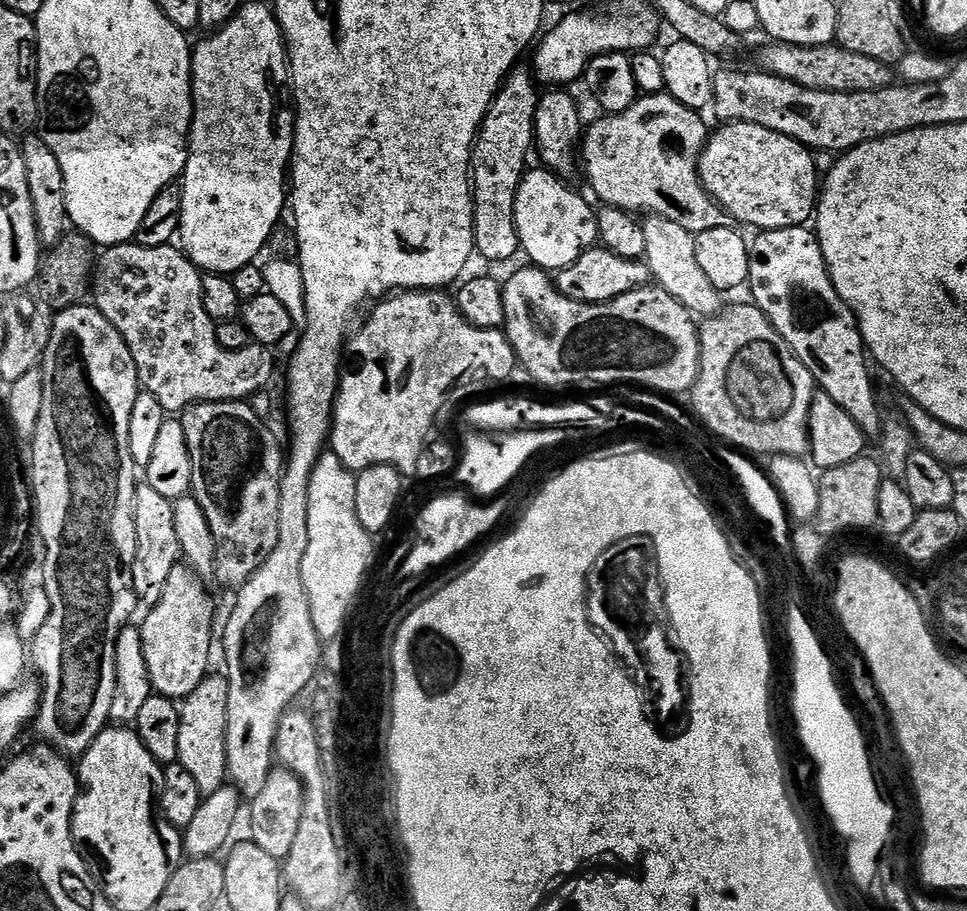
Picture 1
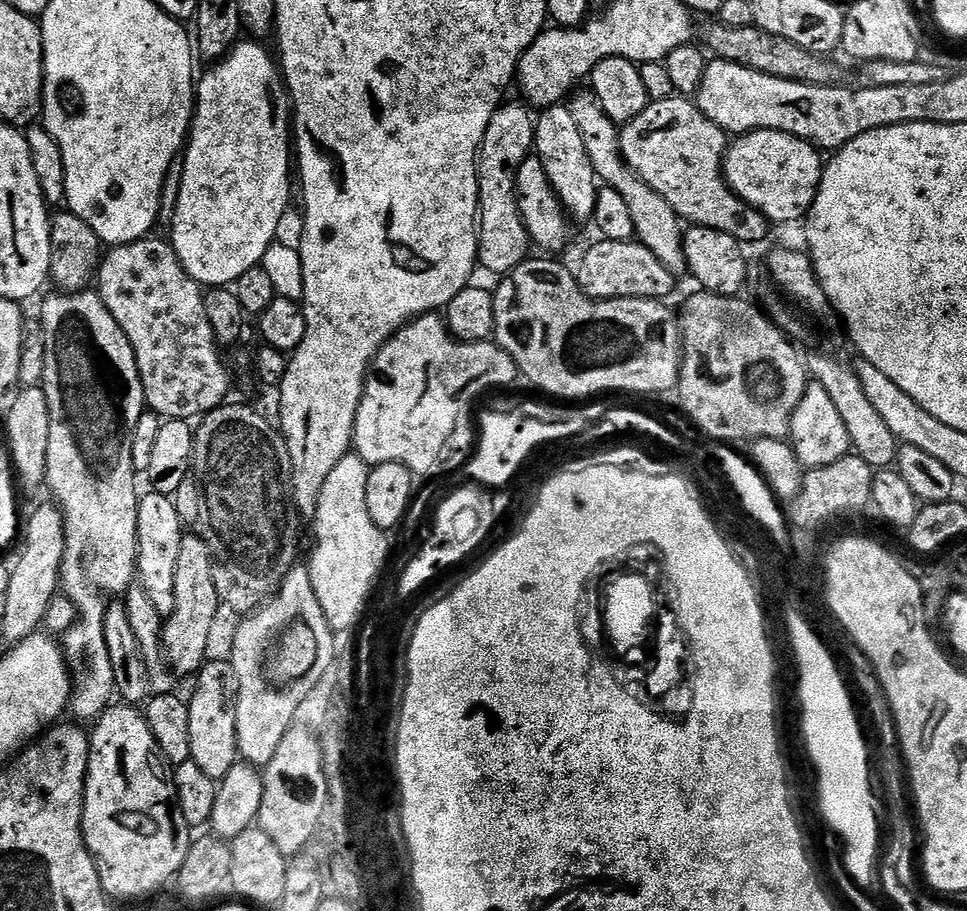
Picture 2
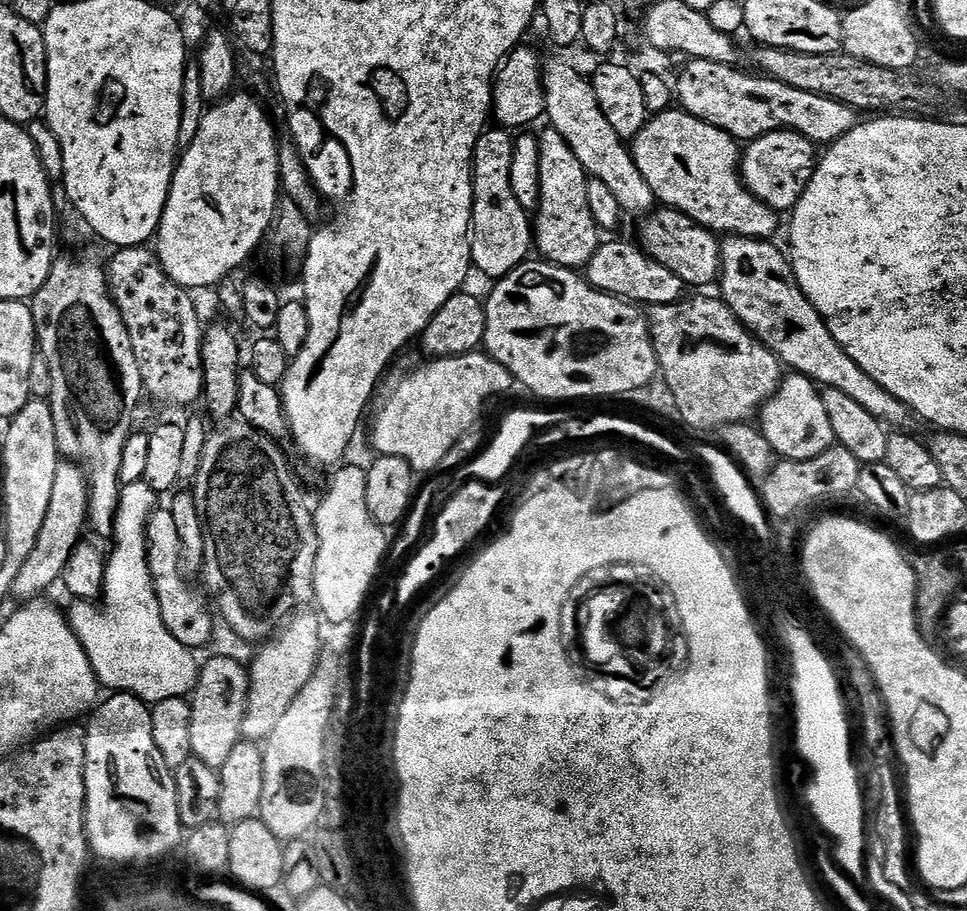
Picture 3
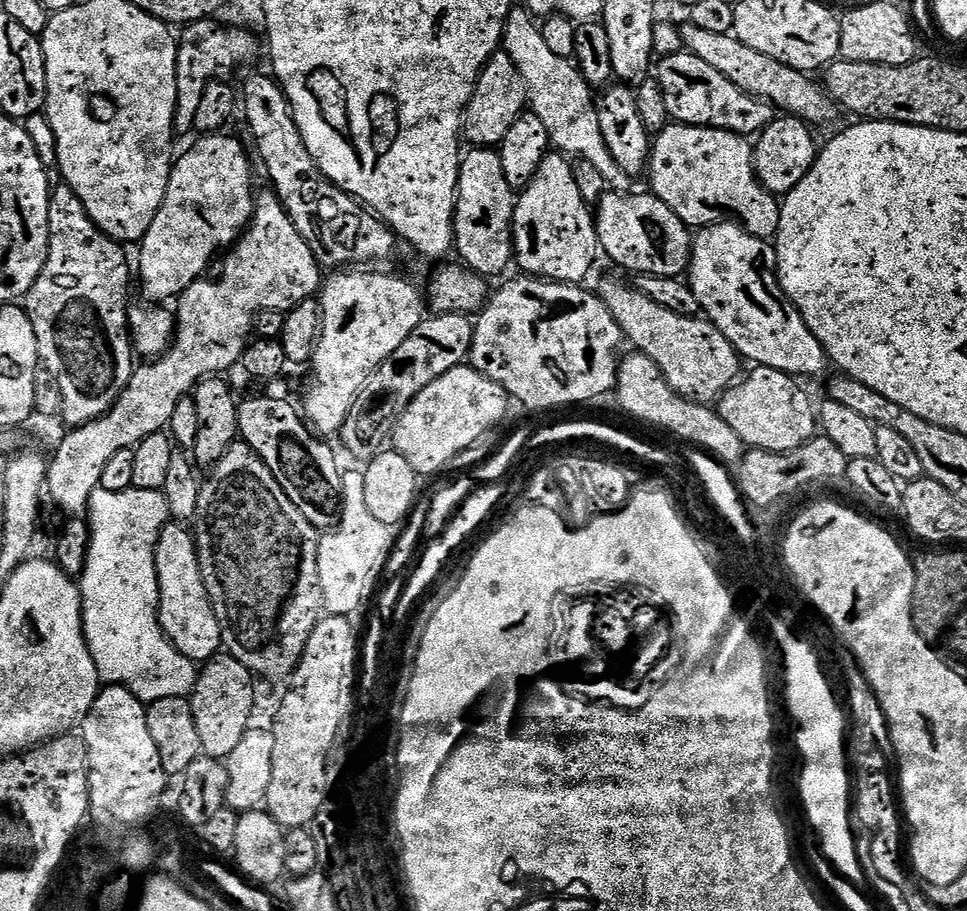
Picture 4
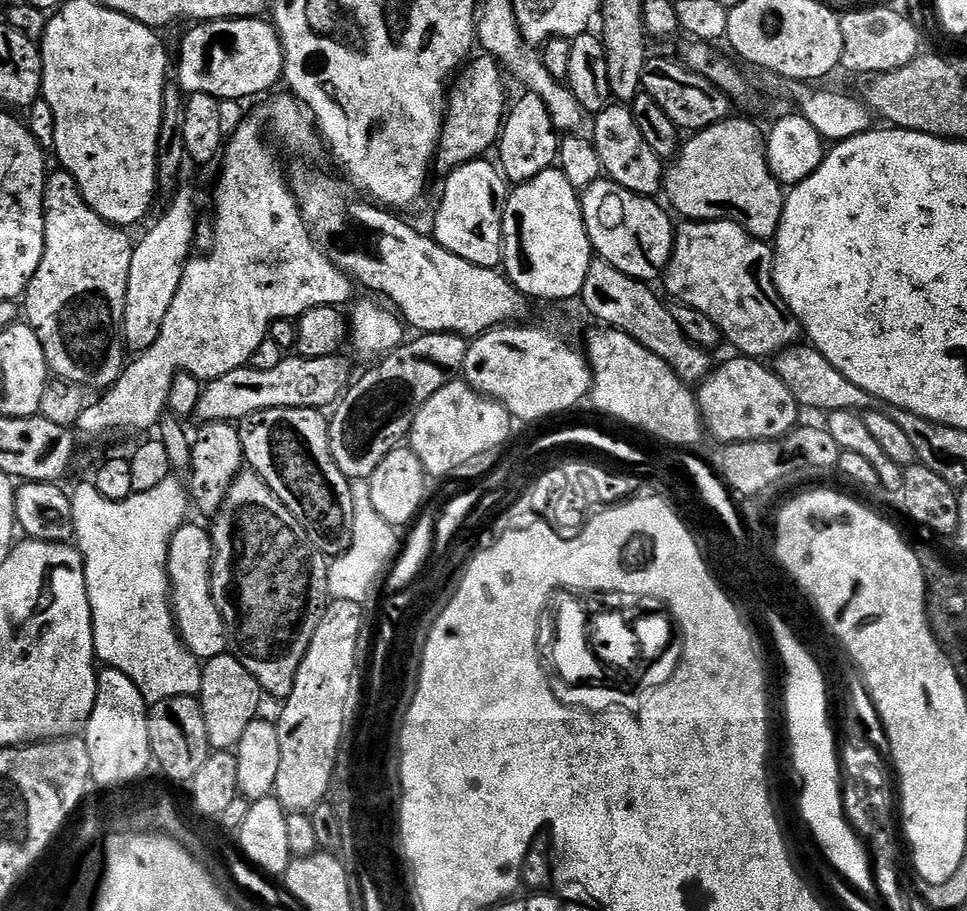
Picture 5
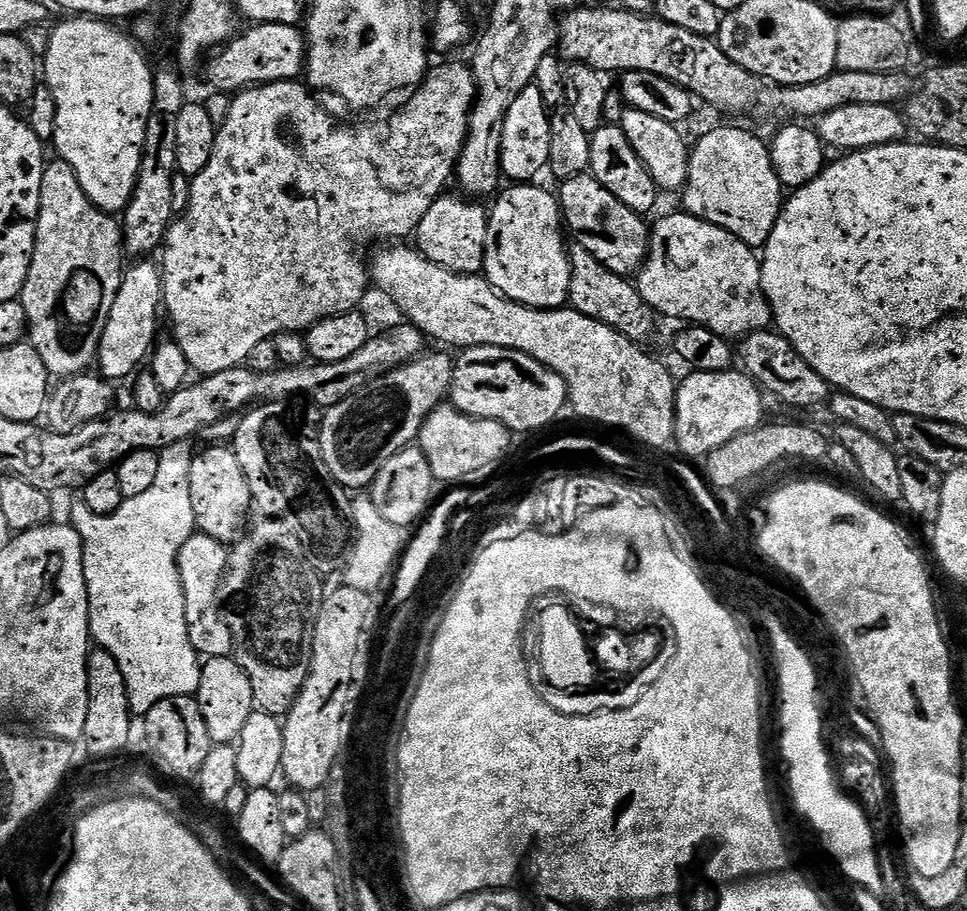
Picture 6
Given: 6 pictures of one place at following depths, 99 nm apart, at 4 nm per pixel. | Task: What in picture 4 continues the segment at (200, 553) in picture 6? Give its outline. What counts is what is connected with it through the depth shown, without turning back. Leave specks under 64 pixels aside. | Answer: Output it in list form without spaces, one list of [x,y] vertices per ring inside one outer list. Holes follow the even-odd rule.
[[[169,522],[161,530],[156,546],[156,573],[160,583],[160,625],[164,633],[177,650],[187,660],[193,662],[207,662],[216,659],[226,640],[226,632],[222,627],[222,621],[216,615],[216,608],[208,596],[204,575],[200,569],[200,549],[195,535],[187,532],[185,525],[180,522]]]

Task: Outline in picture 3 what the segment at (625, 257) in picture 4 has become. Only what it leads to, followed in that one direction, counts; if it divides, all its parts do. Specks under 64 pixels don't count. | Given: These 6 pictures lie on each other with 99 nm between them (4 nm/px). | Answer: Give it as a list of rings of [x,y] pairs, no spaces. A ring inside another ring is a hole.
[[[667,206],[657,207],[647,213],[640,228],[639,243],[652,259],[666,270],[674,270],[685,286],[692,290],[704,290],[707,284],[715,285],[720,275],[720,245],[717,233],[702,227],[686,214]]]

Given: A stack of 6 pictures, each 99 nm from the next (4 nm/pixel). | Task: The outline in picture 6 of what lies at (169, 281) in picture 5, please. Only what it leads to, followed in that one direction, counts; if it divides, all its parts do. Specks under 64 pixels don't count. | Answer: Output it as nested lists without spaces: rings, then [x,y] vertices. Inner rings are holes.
[[[152,262],[133,263],[136,265],[133,268],[131,265],[125,271],[124,281],[120,283],[118,294],[114,298],[114,306],[110,306],[110,318],[106,322],[98,353],[99,375],[109,382],[124,380],[128,375],[131,377],[141,367],[139,364],[149,359],[158,340],[156,323],[159,322],[160,316],[162,320],[164,278],[157,265],[155,268],[148,263]]]

